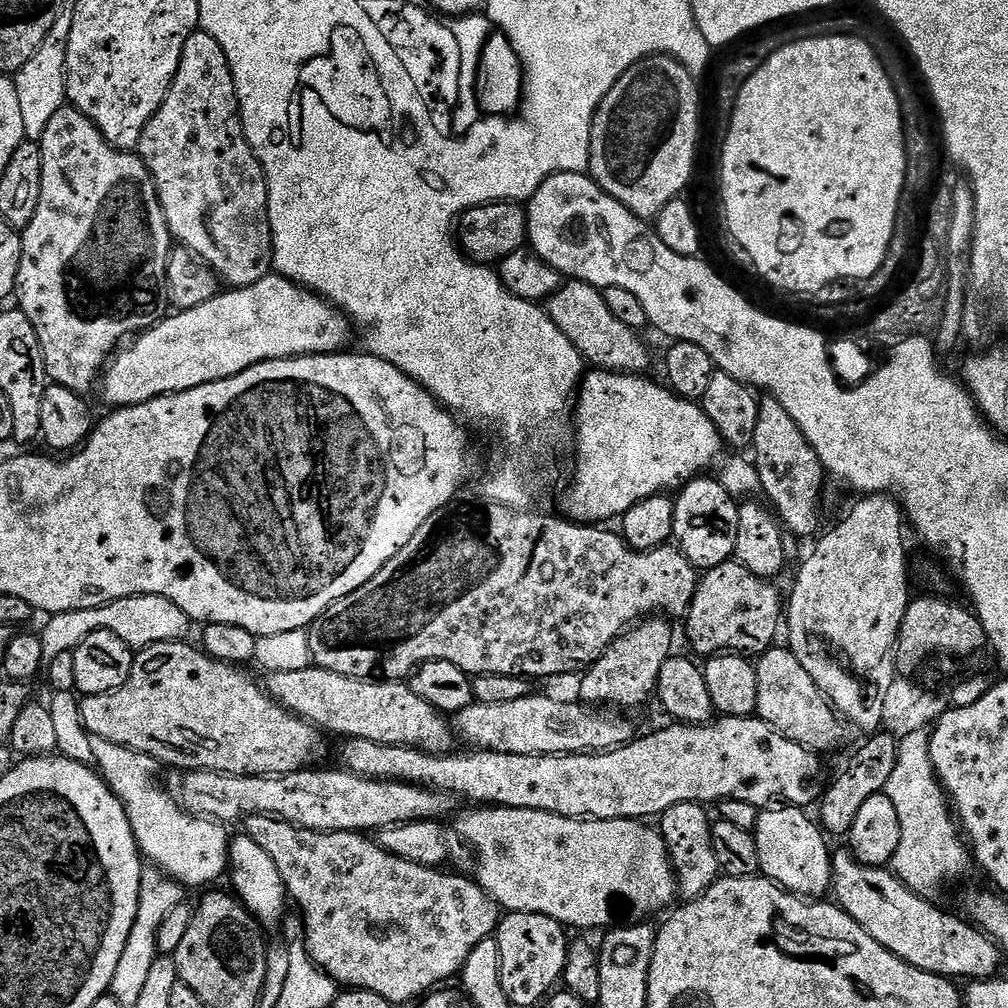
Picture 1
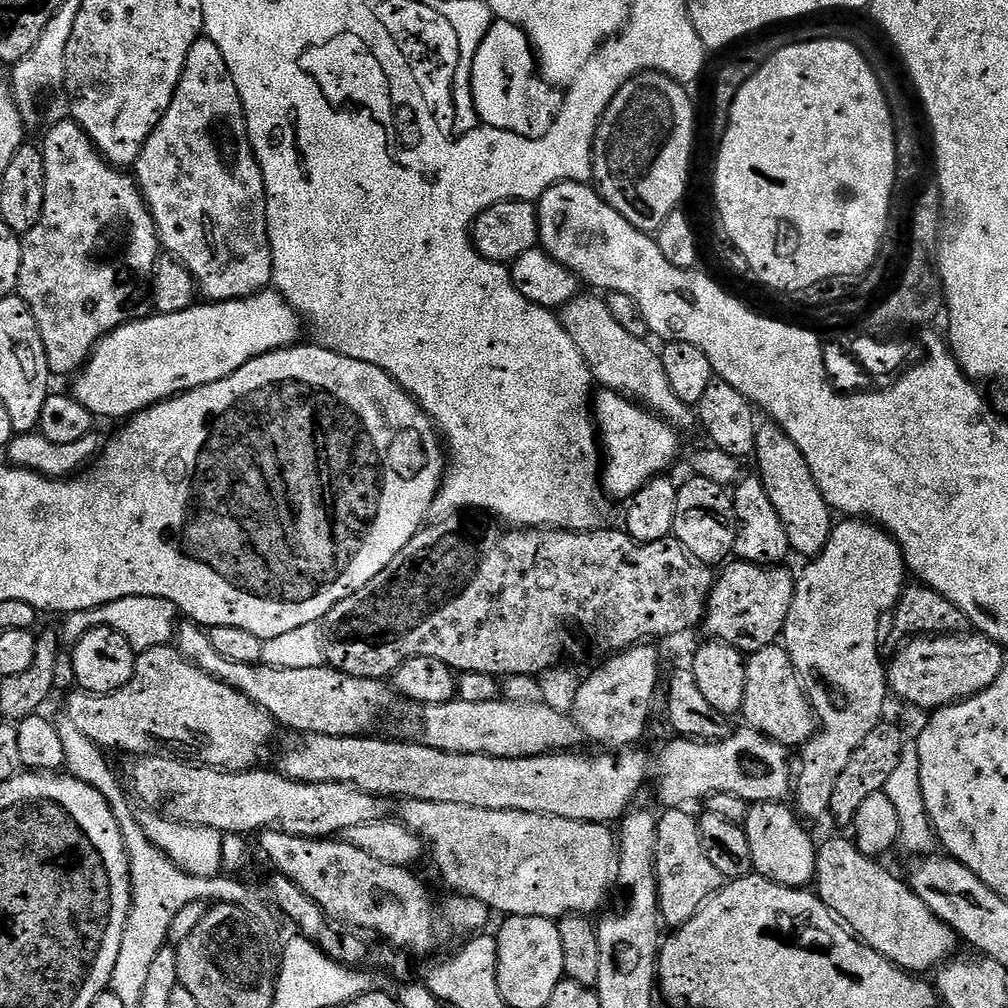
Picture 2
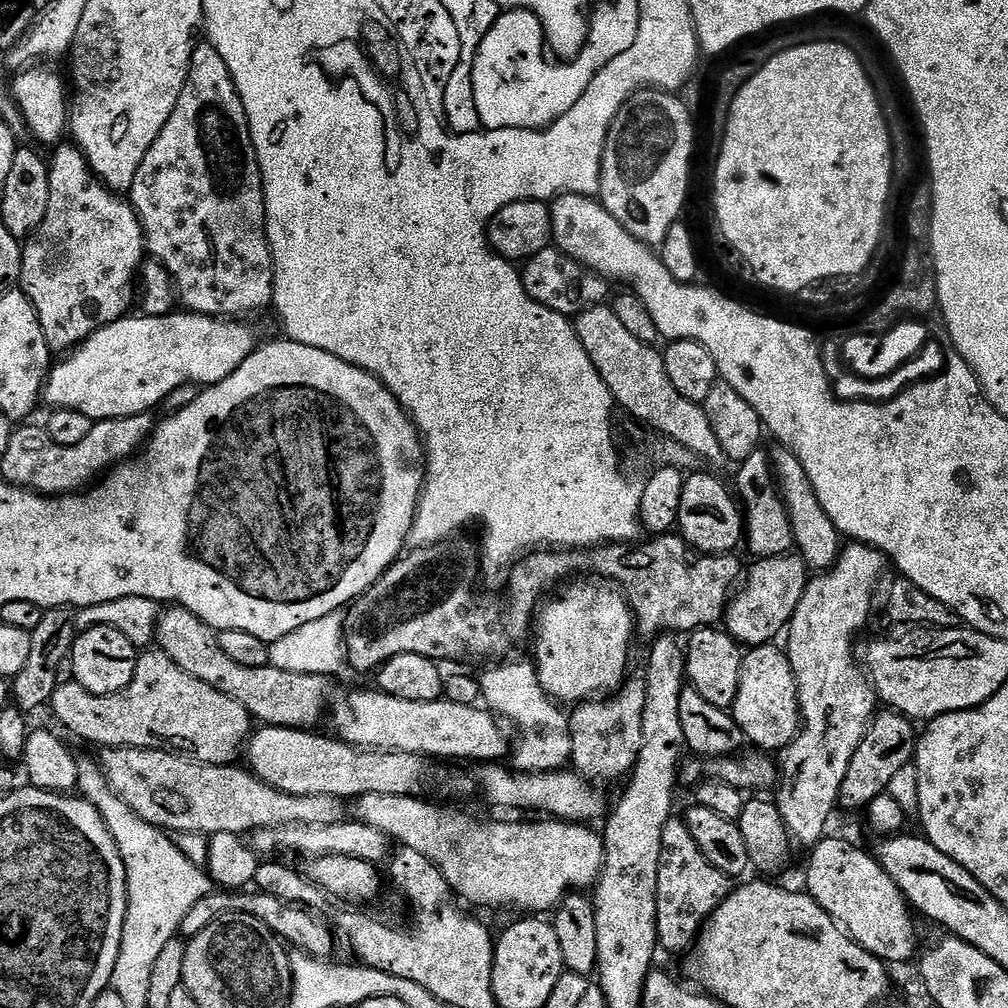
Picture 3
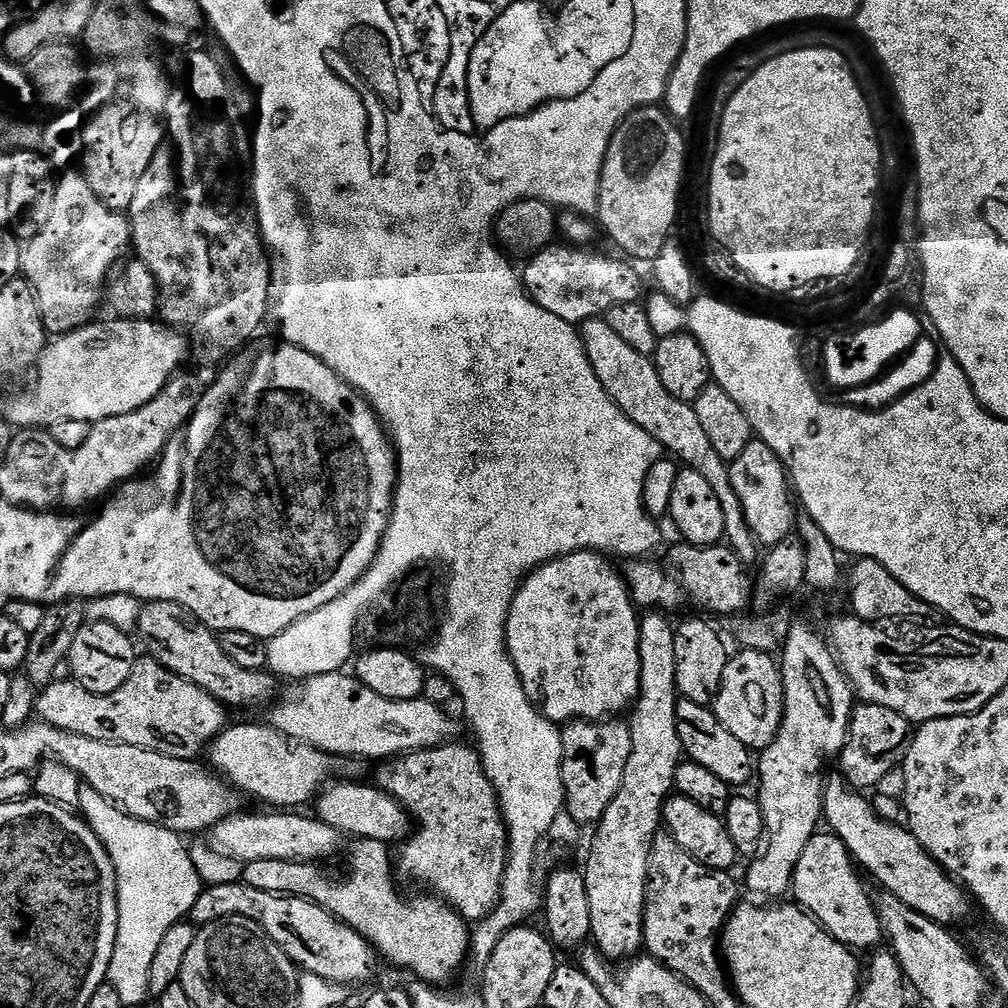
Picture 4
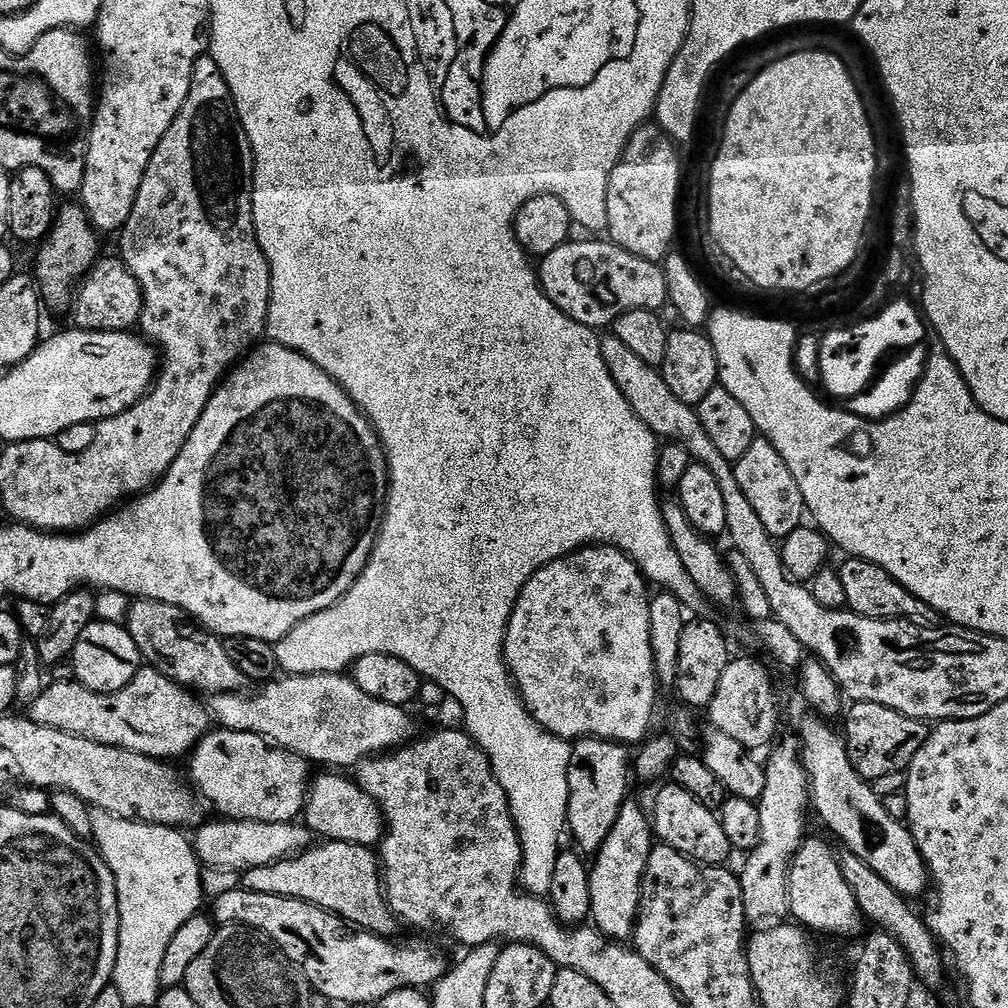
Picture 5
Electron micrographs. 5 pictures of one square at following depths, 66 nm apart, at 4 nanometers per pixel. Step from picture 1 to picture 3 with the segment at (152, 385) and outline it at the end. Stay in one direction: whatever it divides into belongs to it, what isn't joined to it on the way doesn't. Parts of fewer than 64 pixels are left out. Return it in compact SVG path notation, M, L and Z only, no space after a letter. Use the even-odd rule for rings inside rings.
M187 310L167 316L125 315L112 324L104 324L51 365L42 384L42 400L53 409L69 408L86 414L89 420L120 420L124 416L147 413L159 400L179 390L183 384L211 386L226 377L258 346L258 339L236 318L201 316Z

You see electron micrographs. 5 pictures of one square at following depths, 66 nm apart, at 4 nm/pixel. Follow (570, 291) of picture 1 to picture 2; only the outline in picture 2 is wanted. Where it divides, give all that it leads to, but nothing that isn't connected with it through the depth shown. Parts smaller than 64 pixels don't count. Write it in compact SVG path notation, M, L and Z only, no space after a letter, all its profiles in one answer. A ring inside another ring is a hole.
M576 295L569 304L559 309L558 315L566 334L574 338L574 346L578 346L578 354L582 354L593 381L601 389L618 392L644 405L648 411L656 413L677 430L695 429L698 424L697 413L693 405L682 402L682 398L670 390L670 381L666 379L660 352L652 349L647 339L639 340L634 338L634 334L629 334L614 319L614 314L610 314L607 299L600 297L599 300L596 296L584 295Z

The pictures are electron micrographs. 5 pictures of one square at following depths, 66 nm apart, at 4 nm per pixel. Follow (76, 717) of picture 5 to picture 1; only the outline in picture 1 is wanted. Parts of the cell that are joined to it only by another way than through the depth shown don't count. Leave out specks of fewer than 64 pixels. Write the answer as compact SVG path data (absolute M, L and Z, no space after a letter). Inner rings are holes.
M171 640L161 644L152 644L149 648L139 649L135 653L130 670L130 678L118 690L98 694L97 696L84 696L79 701L80 717L84 728L90 737L106 738L106 742L114 742L118 746L126 746L138 750L142 754L154 757L161 765L172 767L172 770L199 770L201 772L229 772L231 776L285 776L291 772L303 772L320 756L324 748L325 737L321 735L315 724L287 712L279 702L272 699L263 687L256 685L254 677L243 667L234 664L223 664L220 660L212 660L199 647L191 648L188 642Z

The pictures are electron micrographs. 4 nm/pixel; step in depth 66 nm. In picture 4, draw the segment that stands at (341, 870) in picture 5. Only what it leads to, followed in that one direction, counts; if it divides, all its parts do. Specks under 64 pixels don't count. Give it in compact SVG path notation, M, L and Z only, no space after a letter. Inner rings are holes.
M357 839L353 844L356 845L353 846L352 853L350 853L348 856L348 873L346 873L341 880L335 880L330 873L323 872L323 870L320 869L323 867L316 862L295 864L294 862L282 862L281 860L267 860L266 862L250 862L249 864L244 865L244 876L242 879L243 883L254 886L254 890L266 890L275 896L300 896L303 900L308 900L311 902L311 904L322 906L324 909L326 909L326 911L329 912L329 914L332 915L334 919L341 920L341 922L346 926L353 928L353 930L360 934L362 938L366 938L368 943L376 949L381 961L389 960L394 967L405 968L406 971L413 972L413 974L416 975L413 977L415 977L417 981L423 982L425 985L448 986L448 983L455 978L456 971L458 971L464 963L467 965L470 960L470 949L472 946L473 933L470 931L469 921L465 920L464 917L461 916L451 904L446 903L445 900L440 899L440 897L435 894L424 894L428 896L416 896L413 898L413 900L403 900L403 898L400 897L399 890L396 889L396 880L394 877L392 877L392 868L394 872L394 860L393 857L392 860L390 857L388 857L388 852L390 852L389 845L378 842L377 840L362 839Z

